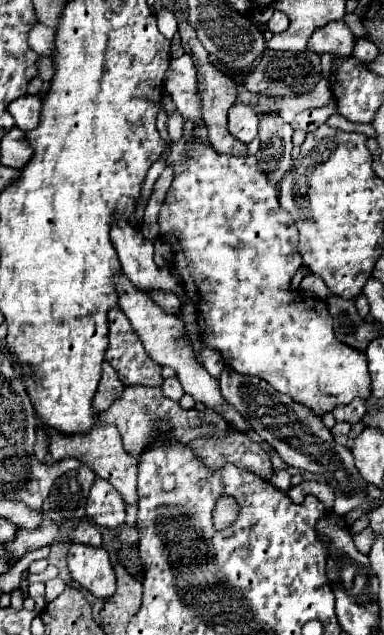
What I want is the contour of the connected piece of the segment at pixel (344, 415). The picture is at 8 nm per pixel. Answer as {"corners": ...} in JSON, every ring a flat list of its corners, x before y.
{"corners":[[354,399,350,405,340,405,338,409,332,411,336,421,348,421,348,423,356,423,364,417,366,413,366,403,362,399]]}

